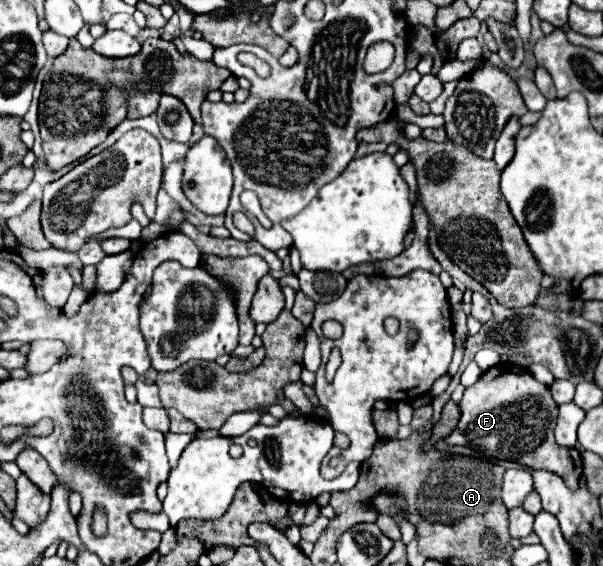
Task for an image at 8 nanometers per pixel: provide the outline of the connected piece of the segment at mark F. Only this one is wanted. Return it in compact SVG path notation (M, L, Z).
M498 363L490 367L472 387L464 391L460 403L462 417L456 429L444 439L448 445L464 445L476 451L494 449L496 459L516 461L530 469L546 469L564 479L568 489L578 489L582 475L582 459L576 449L556 445L554 425L558 417L558 405L552 401L550 389L538 383L528 369Z

